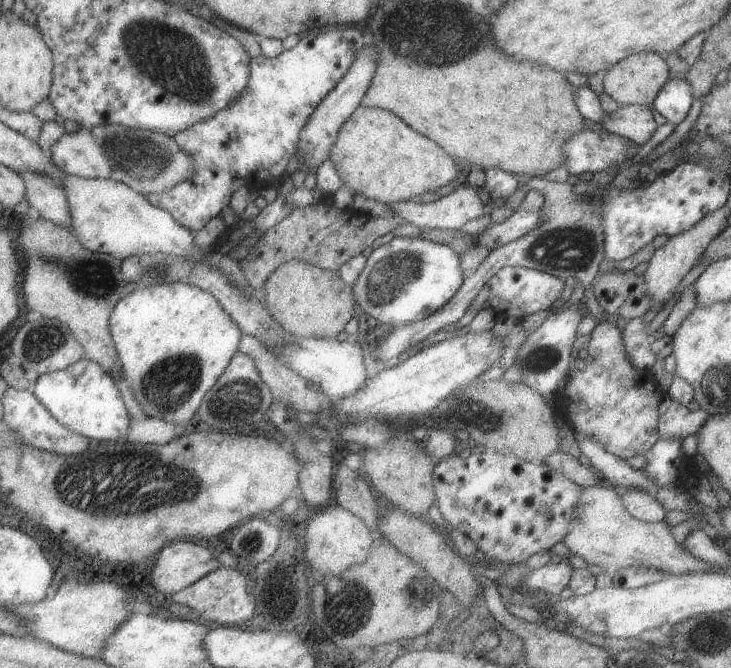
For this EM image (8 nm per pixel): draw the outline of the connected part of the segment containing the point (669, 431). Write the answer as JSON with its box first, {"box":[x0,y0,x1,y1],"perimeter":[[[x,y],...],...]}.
{"box":[658,394,709,440],"perimeter":[[[668,394],[664,395],[658,406],[659,439],[681,438],[683,440],[686,436],[695,435],[709,415],[700,408],[689,411],[687,407],[671,400]]]}

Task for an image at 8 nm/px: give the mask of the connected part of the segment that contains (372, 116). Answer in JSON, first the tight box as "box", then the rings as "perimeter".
{"box":[330,106,459,204],"perimeter":[[[359,106],[341,128],[337,144],[331,150],[330,160],[334,163],[344,186],[362,194],[363,197],[385,204],[395,204],[401,200],[412,200],[425,192],[439,190],[441,186],[453,182],[459,176],[459,166],[453,156],[449,156],[437,142],[415,132],[407,122],[403,122],[393,112],[378,107]]]}

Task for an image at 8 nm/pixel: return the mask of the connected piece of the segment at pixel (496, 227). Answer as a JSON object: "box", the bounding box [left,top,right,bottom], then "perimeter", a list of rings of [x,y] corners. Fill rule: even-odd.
{"box":[469,210,543,251],"perimeter":[[[520,210],[501,223],[491,223],[478,235],[469,234],[469,236],[477,242],[477,246],[492,251],[525,236],[531,230],[537,230],[541,224],[543,224],[543,213],[540,210],[533,212]]]}

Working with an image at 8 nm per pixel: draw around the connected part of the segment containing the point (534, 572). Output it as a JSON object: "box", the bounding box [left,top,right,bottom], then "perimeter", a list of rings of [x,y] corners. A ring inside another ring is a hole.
{"box":[522,558,573,598],"perimeter":[[[565,558],[557,563],[548,563],[540,569],[531,569],[531,572],[525,576],[522,591],[541,590],[552,598],[557,597],[557,594],[568,586],[573,569]]]}

